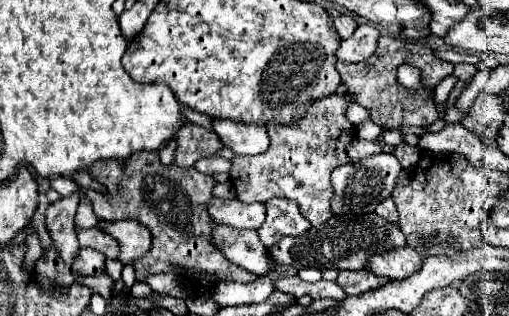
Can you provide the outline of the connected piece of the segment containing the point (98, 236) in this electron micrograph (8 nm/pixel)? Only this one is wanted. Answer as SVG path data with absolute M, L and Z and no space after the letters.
M89 228L89 230L77 230L79 236L79 244L81 248L93 248L103 252L107 258L117 258L117 244L113 242L111 236L103 234L97 228Z

